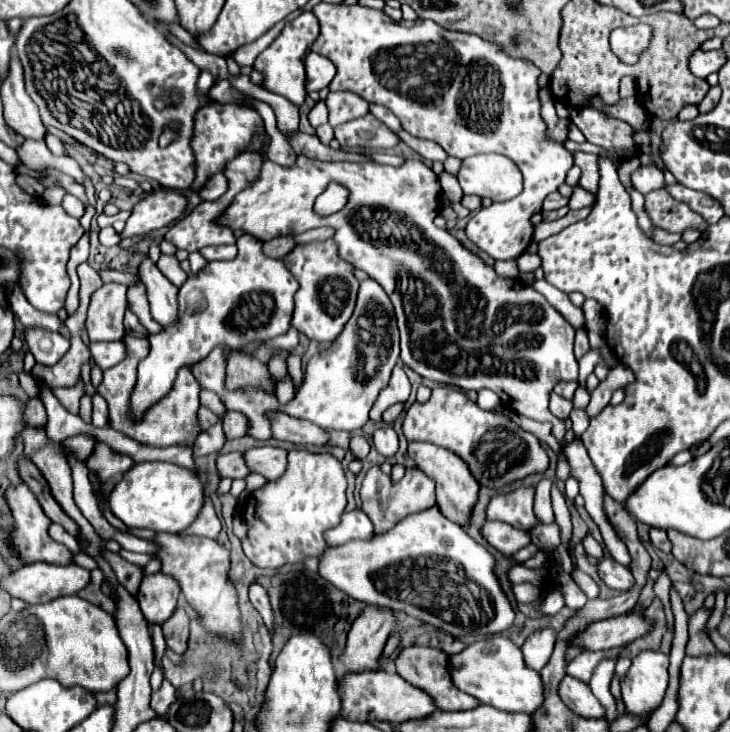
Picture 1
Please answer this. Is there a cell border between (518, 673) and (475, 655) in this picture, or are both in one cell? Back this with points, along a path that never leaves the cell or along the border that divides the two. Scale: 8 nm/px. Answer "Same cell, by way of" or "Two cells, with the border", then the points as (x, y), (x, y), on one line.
Same cell, by way of (496, 669)

